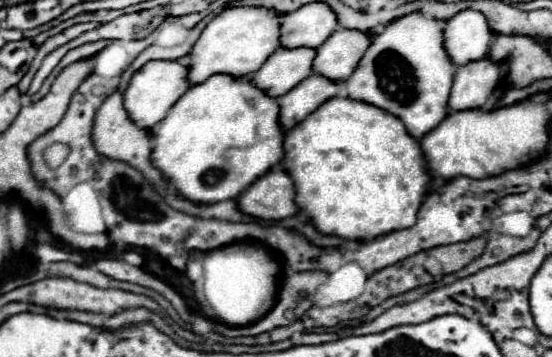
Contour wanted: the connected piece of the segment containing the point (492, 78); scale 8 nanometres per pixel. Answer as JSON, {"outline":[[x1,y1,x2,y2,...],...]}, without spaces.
{"outline":[[483,58,459,66,449,94,449,110,481,108,499,84,499,64]]}

